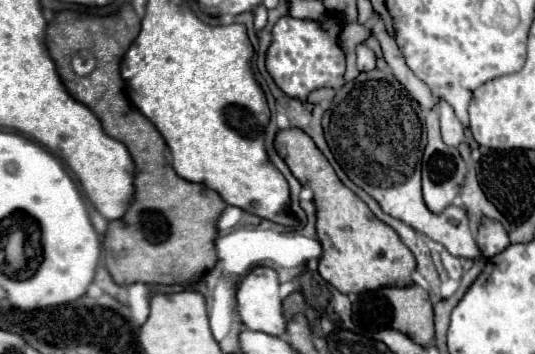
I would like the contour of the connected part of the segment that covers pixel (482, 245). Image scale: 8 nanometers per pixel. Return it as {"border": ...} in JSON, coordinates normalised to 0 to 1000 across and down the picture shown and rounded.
{"border":[[[903,610],[895,627],[888,684],[892,684],[892,695],[907,729],[921,729],[925,718],[940,712],[955,689],[951,661],[940,644],[940,633],[929,621],[918,621],[910,610]]]}

